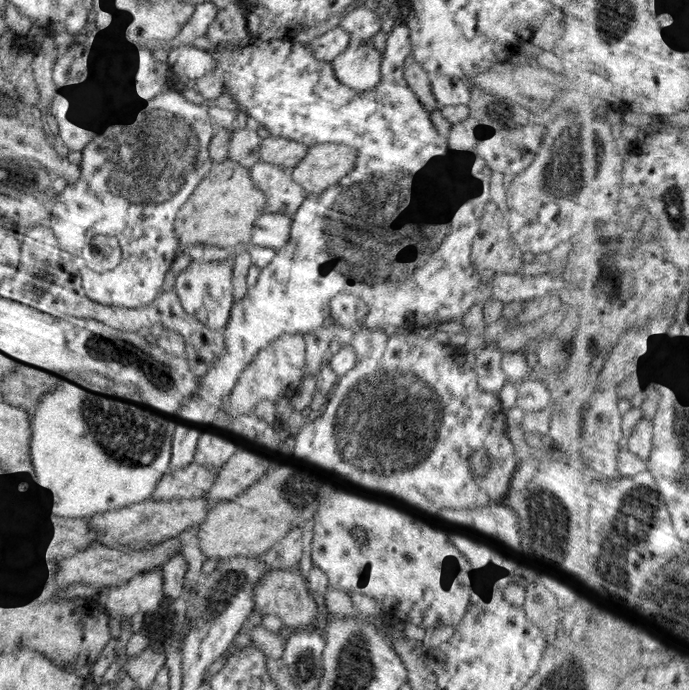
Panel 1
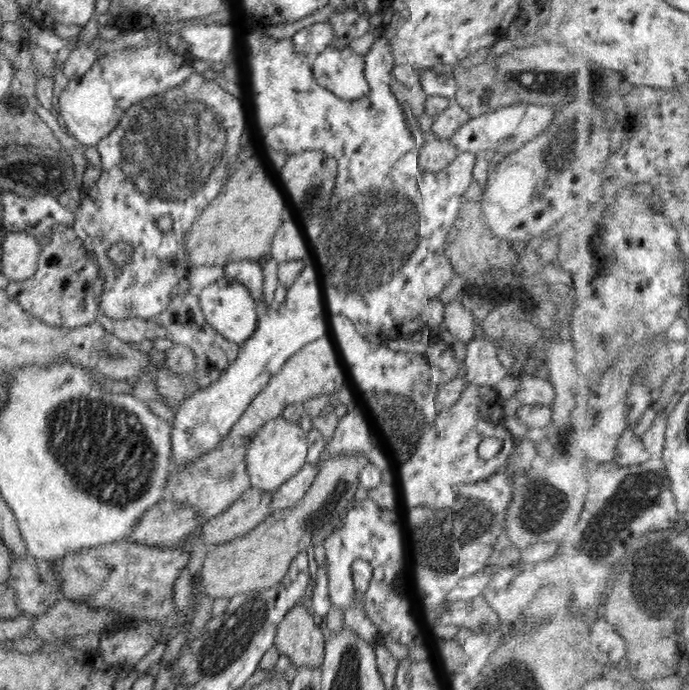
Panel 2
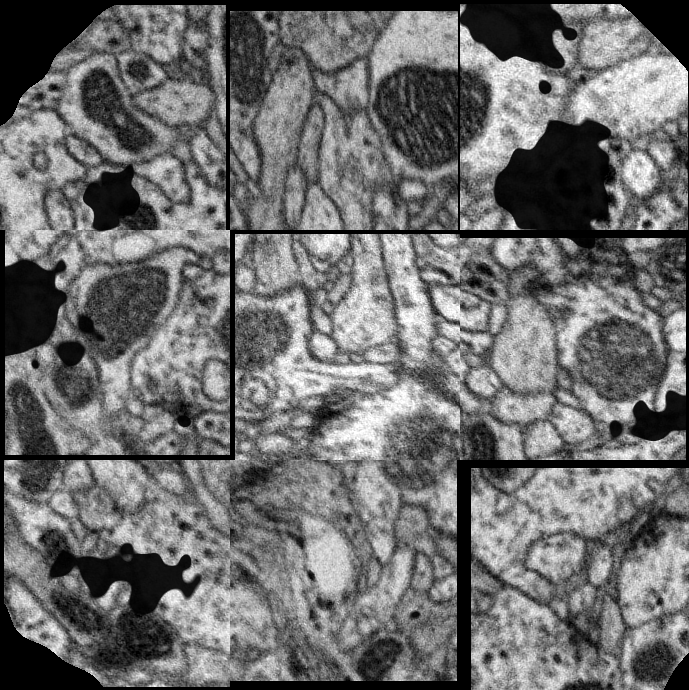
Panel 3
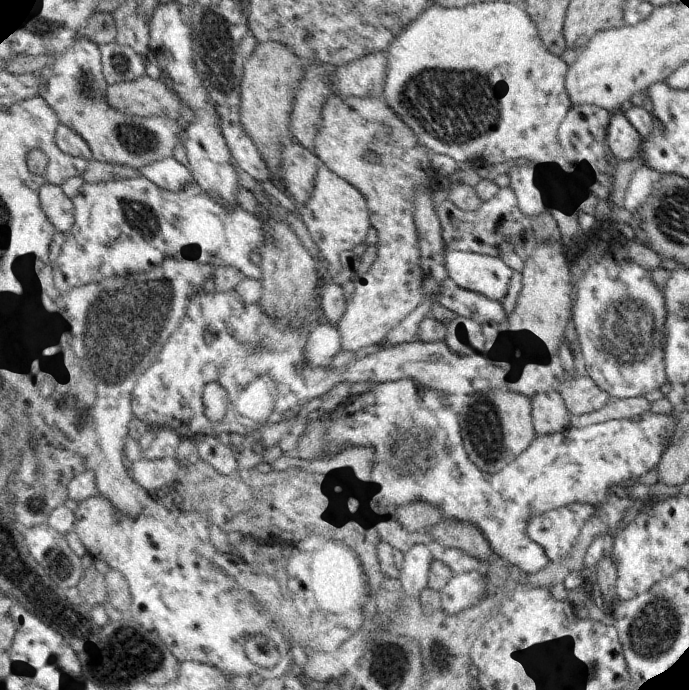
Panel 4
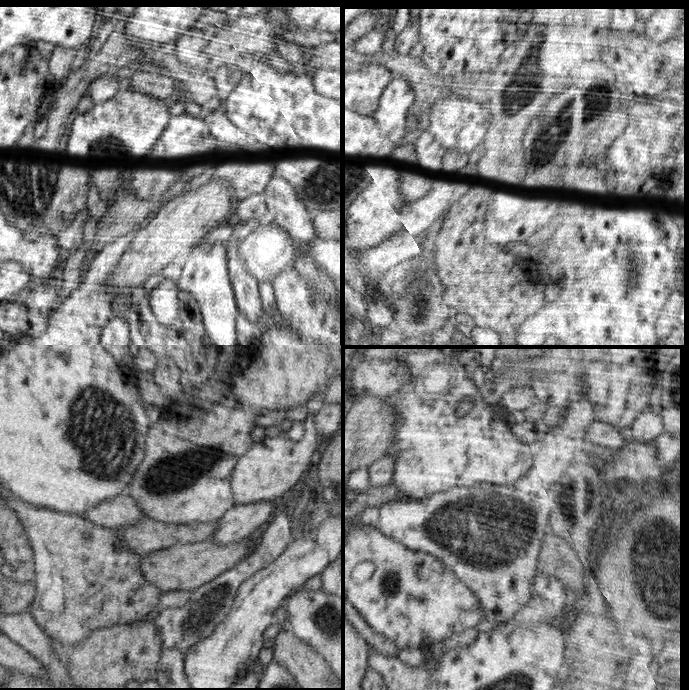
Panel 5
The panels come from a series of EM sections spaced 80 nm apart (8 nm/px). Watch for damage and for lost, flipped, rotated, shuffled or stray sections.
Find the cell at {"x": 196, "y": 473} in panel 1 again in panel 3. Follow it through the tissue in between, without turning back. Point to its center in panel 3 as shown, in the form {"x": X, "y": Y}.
{"x": 350, "y": 87}

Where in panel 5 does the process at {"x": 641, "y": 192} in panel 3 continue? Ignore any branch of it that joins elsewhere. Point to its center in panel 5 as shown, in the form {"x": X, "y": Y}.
{"x": 8, "y": 281}

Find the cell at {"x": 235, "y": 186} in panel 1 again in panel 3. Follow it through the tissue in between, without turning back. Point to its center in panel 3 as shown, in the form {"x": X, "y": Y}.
{"x": 523, "y": 361}

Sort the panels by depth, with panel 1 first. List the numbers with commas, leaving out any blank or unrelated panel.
1, 2, 3, 4, 5

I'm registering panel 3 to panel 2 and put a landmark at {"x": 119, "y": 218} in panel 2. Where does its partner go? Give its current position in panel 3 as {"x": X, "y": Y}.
{"x": 602, "y": 282}

